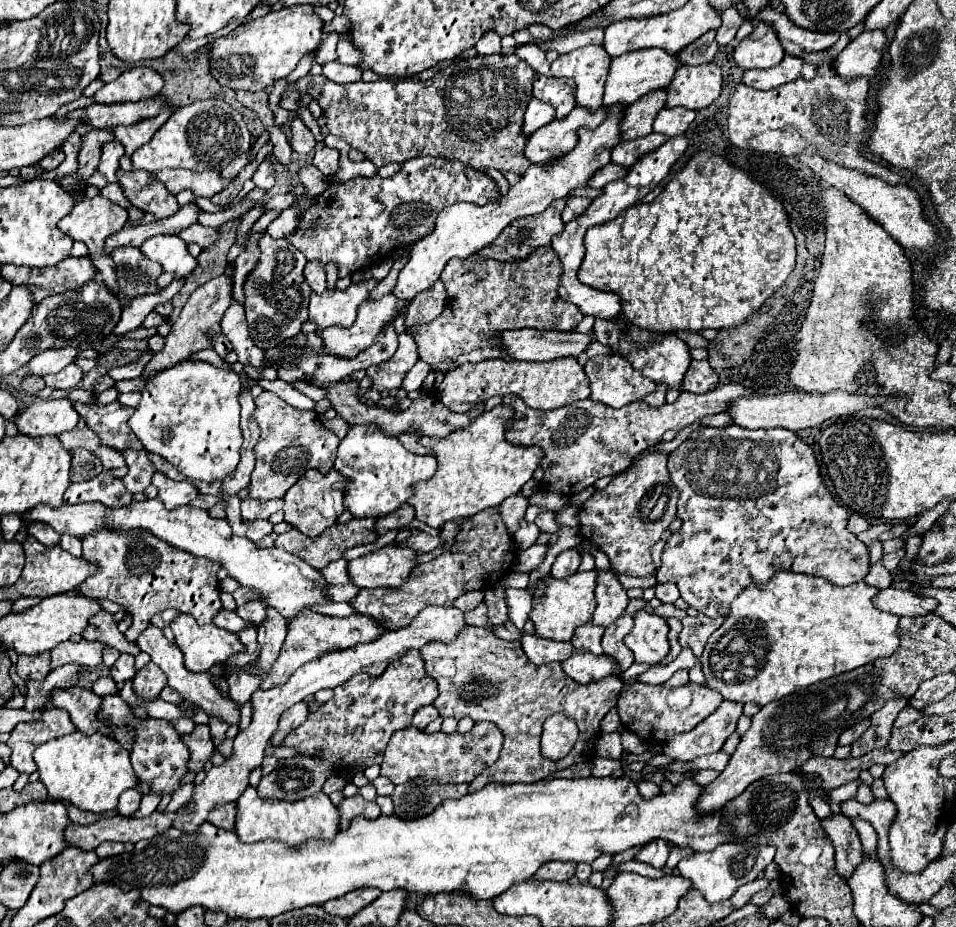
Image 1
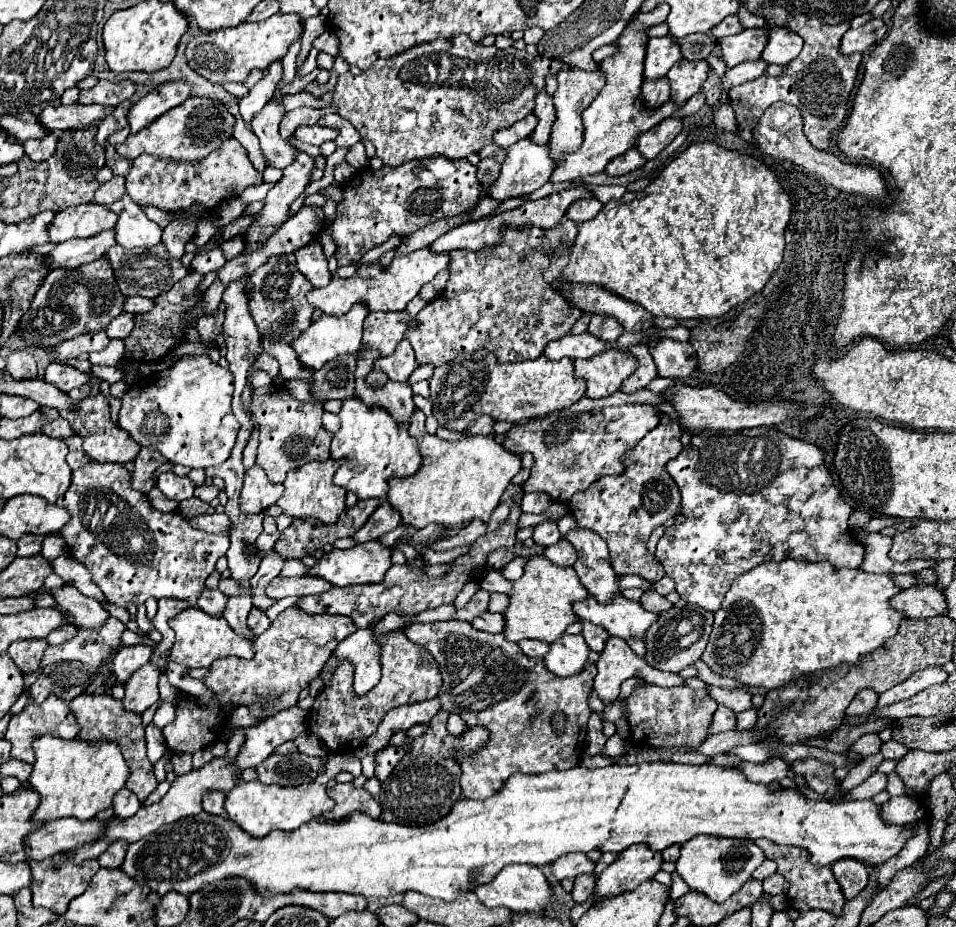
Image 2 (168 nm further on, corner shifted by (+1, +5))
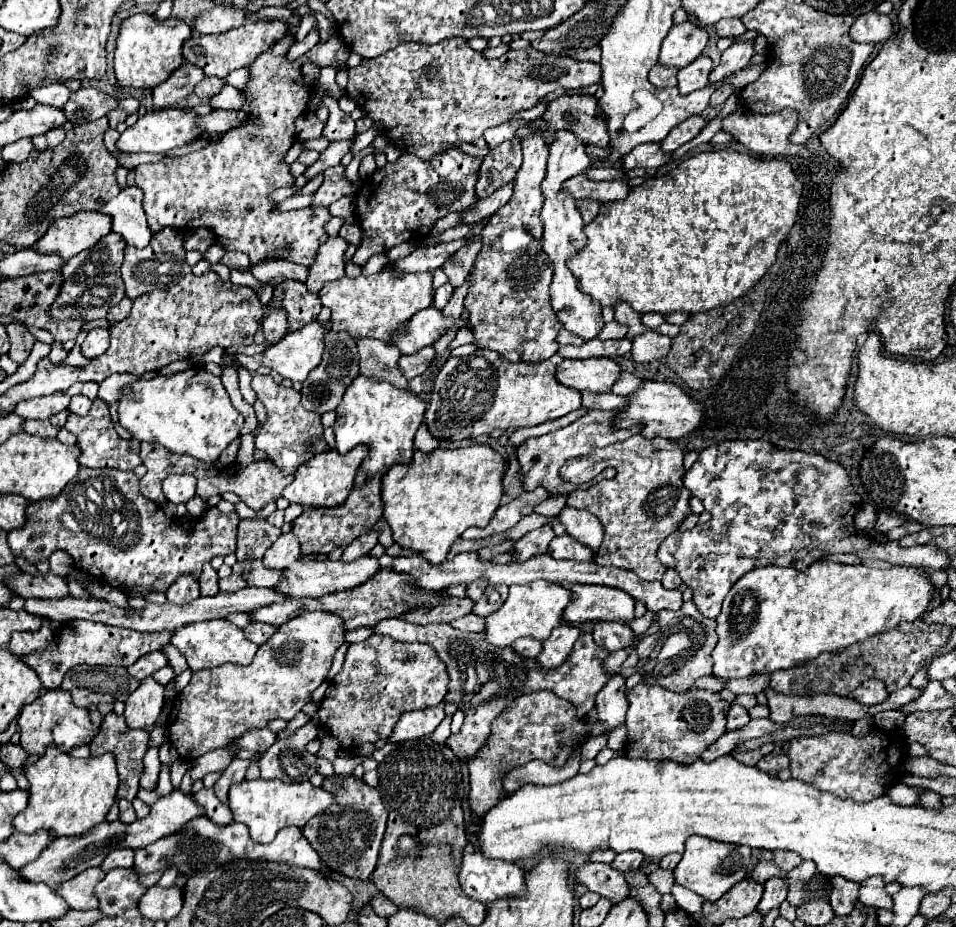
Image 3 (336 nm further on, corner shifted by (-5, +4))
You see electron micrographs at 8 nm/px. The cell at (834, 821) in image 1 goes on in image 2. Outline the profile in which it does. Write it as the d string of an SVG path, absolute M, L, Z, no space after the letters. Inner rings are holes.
M855 859L837 861L831 869L833 869L833 875L835 875L841 891L843 891L845 901L851 901L853 897L857 897L869 883L869 873L867 873L865 865Z

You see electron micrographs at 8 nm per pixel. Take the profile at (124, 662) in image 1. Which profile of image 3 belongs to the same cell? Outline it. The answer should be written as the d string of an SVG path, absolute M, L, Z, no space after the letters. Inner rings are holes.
M151 652L151 654L141 656L135 664L131 664L127 668L127 672L129 672L129 676L133 676L137 680L143 680L145 676L151 676L155 670L163 668L165 664L167 664L167 660L165 660L165 656L161 652Z

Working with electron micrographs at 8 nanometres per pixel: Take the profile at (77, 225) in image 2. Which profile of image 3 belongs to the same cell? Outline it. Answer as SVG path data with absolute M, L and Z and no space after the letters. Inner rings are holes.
M77 212L67 218L57 218L41 240L37 240L35 250L41 254L59 252L65 260L69 260L81 250L93 248L109 232L111 216L103 212Z

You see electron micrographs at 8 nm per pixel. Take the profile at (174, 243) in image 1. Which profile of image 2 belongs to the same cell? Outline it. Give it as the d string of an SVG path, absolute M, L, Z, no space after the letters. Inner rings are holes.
M123 195L121 199L109 205L111 211L119 213L115 223L115 241L125 249L151 249L161 243L161 227L147 219L143 209L131 201L131 197Z

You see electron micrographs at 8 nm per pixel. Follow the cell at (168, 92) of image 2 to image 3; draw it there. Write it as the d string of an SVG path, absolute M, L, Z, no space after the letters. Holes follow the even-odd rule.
M185 62L165 82L153 88L153 110L165 110L169 106L183 102L189 94L193 94L193 88L203 78L205 74L201 68Z

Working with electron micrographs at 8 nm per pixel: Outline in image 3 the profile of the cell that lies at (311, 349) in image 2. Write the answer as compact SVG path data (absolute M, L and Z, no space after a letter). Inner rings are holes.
M317 320L309 322L301 330L295 330L295 332L289 332L287 336L283 336L283 340L279 340L277 344L273 344L271 348L267 348L261 354L255 354L255 356L241 354L241 366L249 368L251 372L257 370L259 366L267 366L269 370L275 370L277 374L281 374L283 378L289 378L291 382L303 382L309 376L309 372L319 366L319 362L323 358L325 334L327 334L327 328L321 322L317 322Z

